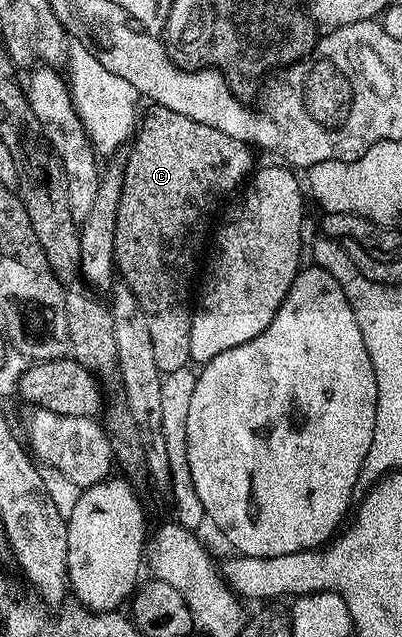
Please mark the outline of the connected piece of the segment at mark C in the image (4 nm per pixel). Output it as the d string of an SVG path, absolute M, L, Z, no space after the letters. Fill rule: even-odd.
M155 106L147 114L147 119L142 119L133 141L130 143L129 151L131 155L127 158L127 166L122 167L123 191L119 201L119 211L117 212L117 228L115 229L115 270L121 282L132 290L136 297L137 304L143 310L149 326L149 334L153 342L153 359L162 375L169 372L177 372L177 368L188 368L191 362L189 352L189 328L191 327L191 316L193 313L193 294L191 298L191 277L195 274L195 261L199 258L199 249L203 246L203 241L208 241L209 231L212 229L211 217L215 214L215 209L219 206L219 201L226 196L230 190L235 190L252 173L251 166L252 147L246 142L237 140L233 136L225 136L225 132L217 132L217 128L209 128L209 124L197 124L197 120L189 120L189 116L181 116L164 106Z

